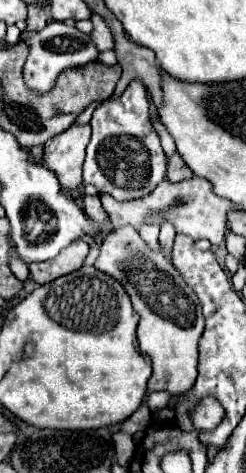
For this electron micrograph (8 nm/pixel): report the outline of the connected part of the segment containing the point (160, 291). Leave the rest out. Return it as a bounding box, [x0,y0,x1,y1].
[94,226,204,436]

